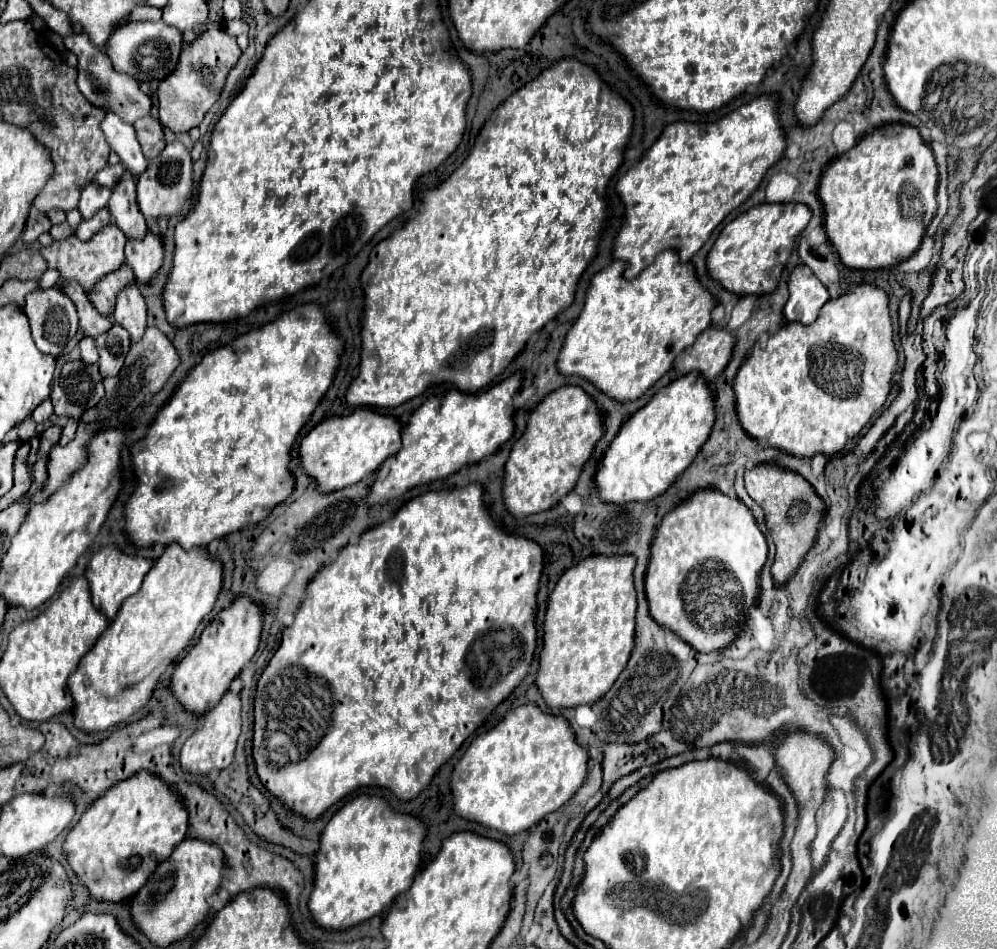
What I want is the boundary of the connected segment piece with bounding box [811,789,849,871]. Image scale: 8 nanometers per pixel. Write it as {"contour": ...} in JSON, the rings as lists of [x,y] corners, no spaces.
{"contour":[[[829,789],[825,793],[825,799],[823,799],[819,811],[817,811],[819,831],[817,831],[817,837],[811,845],[815,871],[819,871],[823,867],[833,839],[837,837],[837,833],[843,829],[843,825],[847,821],[847,813],[849,813],[849,807],[847,807],[845,793],[841,793],[839,789]]]}

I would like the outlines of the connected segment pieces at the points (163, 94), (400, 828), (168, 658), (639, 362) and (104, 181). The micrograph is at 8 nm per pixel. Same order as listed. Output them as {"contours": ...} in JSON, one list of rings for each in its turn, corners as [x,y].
{"contours":[[[[207,23],[203,35],[199,35],[191,45],[183,45],[177,69],[159,83],[159,121],[163,127],[169,127],[173,133],[189,133],[197,127],[205,113],[219,99],[229,71],[235,67],[241,51],[235,43],[235,37],[227,35],[219,25]]],[[[359,795],[345,803],[327,823],[321,835],[323,849],[319,847],[315,855],[315,887],[309,899],[311,915],[319,927],[339,931],[359,925],[379,915],[397,895],[405,893],[413,883],[413,877],[419,871],[421,843],[427,835],[427,827],[411,813],[385,813],[389,809],[391,805],[385,797]]],[[[177,543],[167,545],[167,547],[165,547],[165,553],[153,563],[153,569],[147,573],[147,577],[145,577],[141,589],[139,589],[133,597],[127,597],[127,599],[123,601],[123,605],[121,605],[117,617],[111,621],[109,629],[101,635],[101,639],[93,645],[93,649],[79,661],[77,671],[75,671],[75,673],[71,675],[71,679],[69,679],[69,689],[71,689],[73,701],[75,701],[75,723],[77,723],[77,727],[83,729],[83,731],[105,731],[105,729],[109,729],[109,727],[113,727],[113,725],[117,725],[117,723],[121,723],[121,721],[127,721],[127,719],[129,719],[131,715],[135,715],[141,707],[145,707],[145,703],[151,699],[153,689],[155,689],[157,681],[161,679],[161,675],[165,673],[165,669],[189,647],[189,643],[191,643],[191,639],[193,639],[193,635],[195,635],[195,629],[199,627],[199,623],[203,621],[203,617],[213,611],[215,601],[217,601],[217,597],[219,597],[219,593],[221,593],[221,587],[223,587],[223,565],[221,565],[221,561],[219,561],[217,557],[209,555],[207,549],[203,549],[203,547],[193,547],[191,551],[185,551],[185,549],[181,549],[181,545],[177,545]]],[[[675,249],[663,251],[657,261],[633,281],[625,281],[621,277],[623,271],[625,265],[621,265],[621,261],[613,261],[607,269],[593,277],[585,307],[567,333],[565,345],[557,359],[557,367],[563,375],[579,375],[589,379],[603,393],[617,401],[633,401],[639,399],[651,385],[655,385],[673,367],[675,357],[685,347],[689,347],[703,329],[711,325],[711,311],[719,301],[701,285],[695,273],[695,265],[691,261],[679,261],[679,251]]],[[[107,165],[107,167],[103,167],[99,173],[97,173],[97,183],[99,185],[105,185],[107,189],[115,189],[115,185],[117,185],[117,181],[121,179],[121,175],[125,173],[125,169],[121,167],[121,165]]]]}

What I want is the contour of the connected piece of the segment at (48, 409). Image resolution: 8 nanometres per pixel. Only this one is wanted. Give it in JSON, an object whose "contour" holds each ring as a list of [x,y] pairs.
{"contour":[[[47,399],[47,401],[43,401],[35,411],[33,411],[33,419],[35,419],[35,423],[45,423],[45,421],[49,421],[49,417],[53,415],[53,405],[51,405],[51,401]]]}

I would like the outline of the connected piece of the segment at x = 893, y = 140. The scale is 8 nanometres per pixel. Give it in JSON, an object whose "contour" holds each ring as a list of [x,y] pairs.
{"contour":[[[883,125],[863,137],[851,151],[837,157],[821,175],[817,193],[825,211],[827,237],[843,265],[861,271],[879,271],[909,259],[919,249],[925,229],[937,213],[937,185],[939,173],[933,151],[921,139],[919,131],[909,125]]]}

